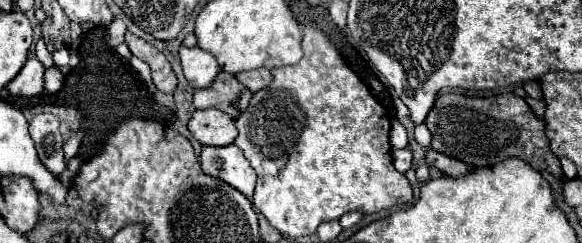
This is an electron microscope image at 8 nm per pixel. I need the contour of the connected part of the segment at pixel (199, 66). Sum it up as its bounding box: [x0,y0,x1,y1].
[180,47,220,89]

